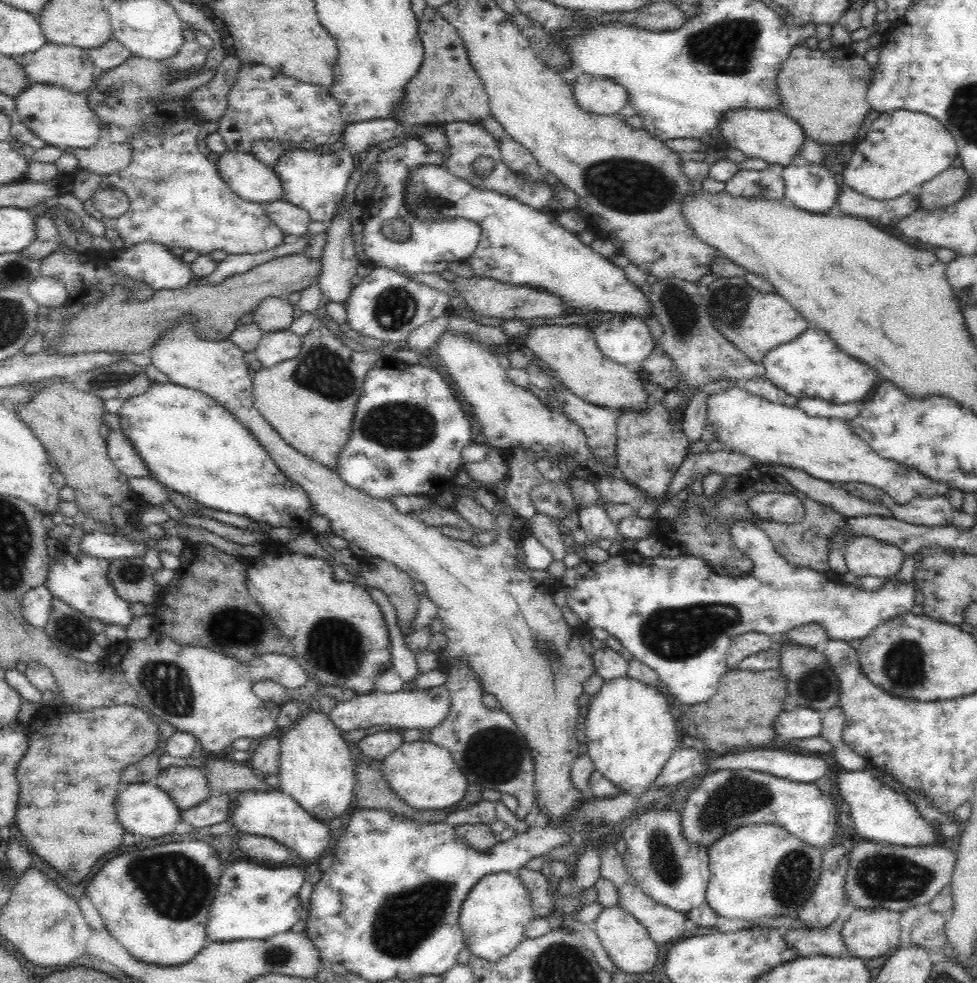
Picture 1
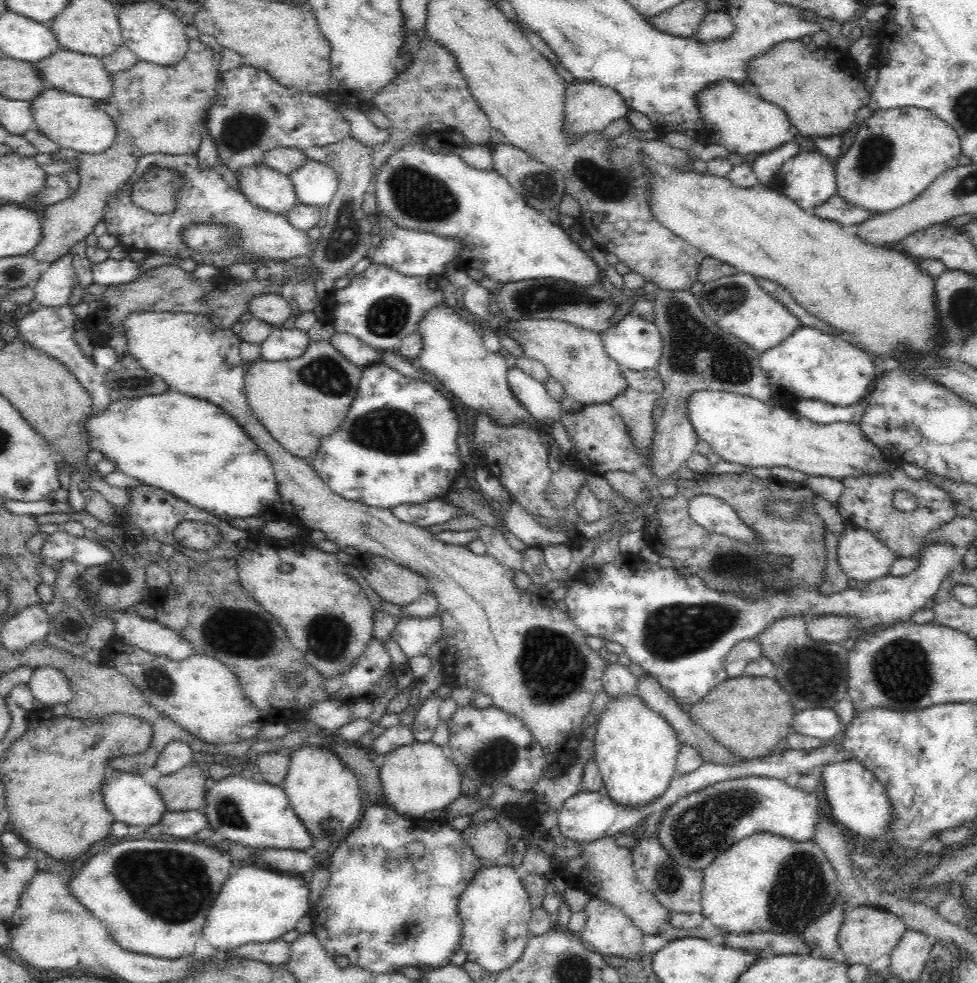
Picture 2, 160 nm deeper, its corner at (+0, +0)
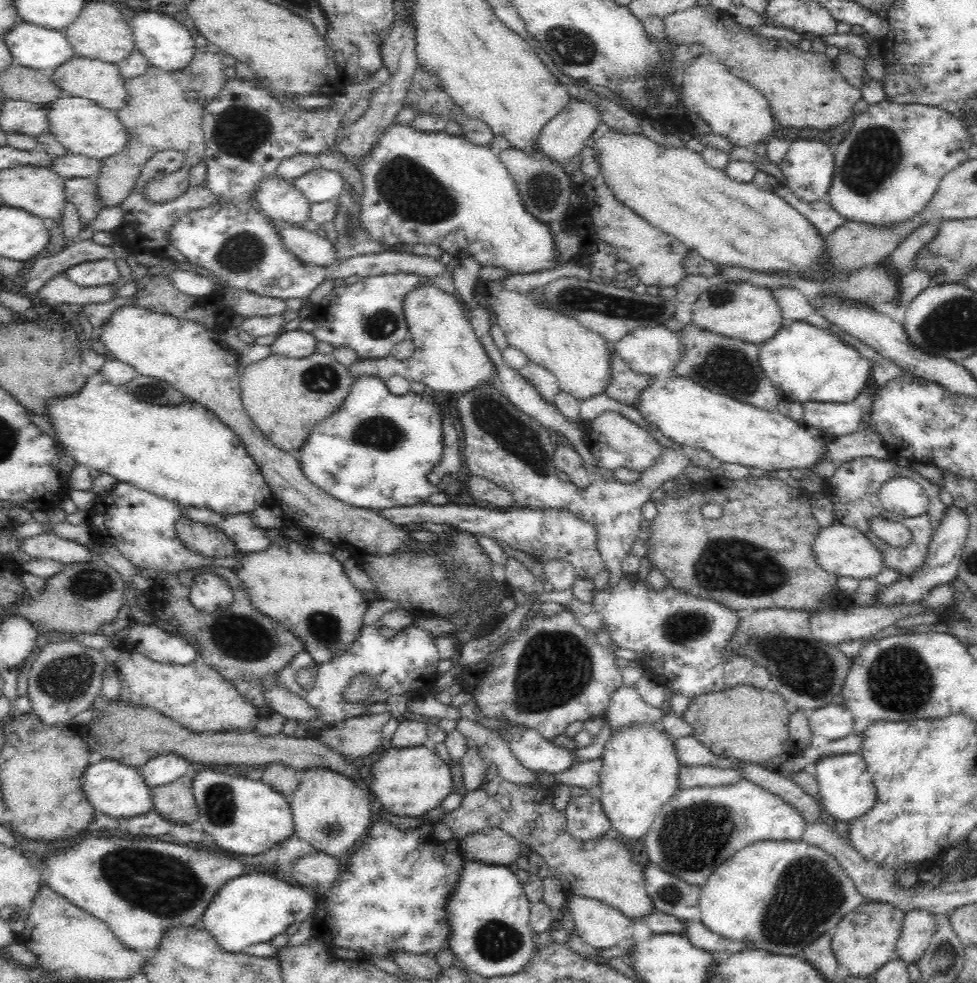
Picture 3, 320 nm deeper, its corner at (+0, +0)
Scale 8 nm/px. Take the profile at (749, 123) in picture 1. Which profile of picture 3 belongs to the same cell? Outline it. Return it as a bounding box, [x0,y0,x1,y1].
[681,54,779,148]

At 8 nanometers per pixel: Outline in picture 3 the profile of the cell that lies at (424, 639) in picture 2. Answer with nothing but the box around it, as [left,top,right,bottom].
[274,624,442,724]

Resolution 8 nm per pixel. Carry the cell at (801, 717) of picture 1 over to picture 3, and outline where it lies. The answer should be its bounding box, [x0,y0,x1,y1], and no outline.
[808,700,854,741]

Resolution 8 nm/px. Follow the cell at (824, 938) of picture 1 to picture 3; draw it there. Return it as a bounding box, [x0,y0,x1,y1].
[679,920,748,960]

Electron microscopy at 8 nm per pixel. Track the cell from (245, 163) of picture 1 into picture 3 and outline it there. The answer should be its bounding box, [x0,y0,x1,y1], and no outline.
[254,175,311,227]

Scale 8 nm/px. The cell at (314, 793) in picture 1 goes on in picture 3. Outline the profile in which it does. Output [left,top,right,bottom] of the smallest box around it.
[290,767,375,860]

